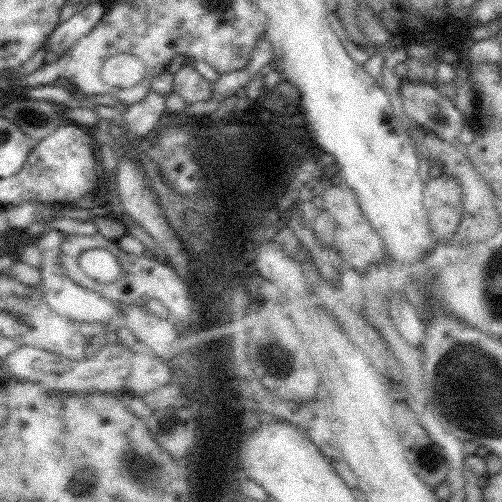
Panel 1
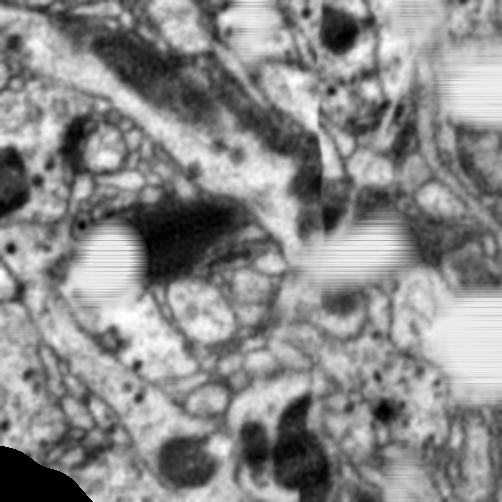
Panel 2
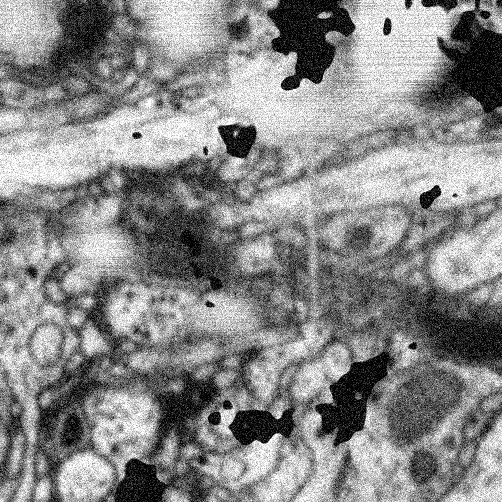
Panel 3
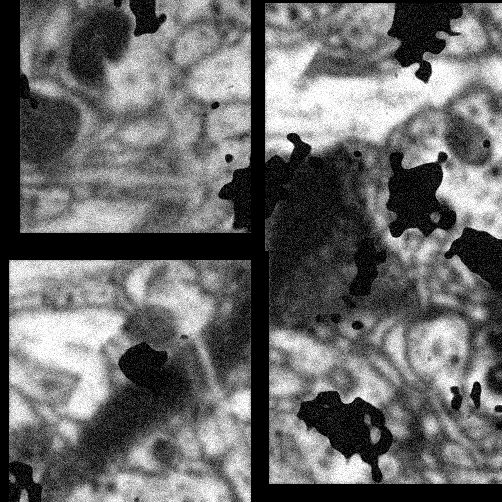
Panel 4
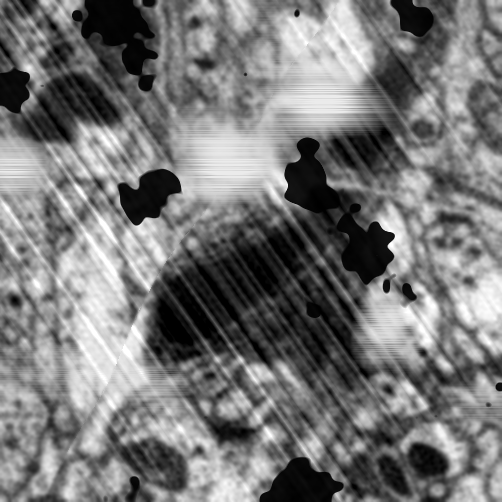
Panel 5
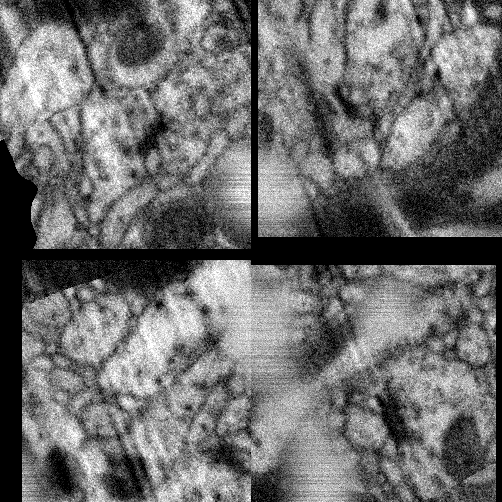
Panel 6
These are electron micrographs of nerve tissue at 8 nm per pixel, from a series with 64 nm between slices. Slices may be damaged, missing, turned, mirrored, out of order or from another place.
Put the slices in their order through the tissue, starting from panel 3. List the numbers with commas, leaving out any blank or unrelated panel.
3, 1, 4, 5, 6, 2

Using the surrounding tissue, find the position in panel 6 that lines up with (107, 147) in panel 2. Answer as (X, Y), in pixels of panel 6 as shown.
(362, 427)

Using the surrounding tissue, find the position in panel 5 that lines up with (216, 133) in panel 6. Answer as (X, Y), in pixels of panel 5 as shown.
(169, 132)

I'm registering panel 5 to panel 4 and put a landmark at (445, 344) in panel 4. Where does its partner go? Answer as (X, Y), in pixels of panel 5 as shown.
(379, 409)

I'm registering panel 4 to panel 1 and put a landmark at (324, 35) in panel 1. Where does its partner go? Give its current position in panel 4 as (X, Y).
(376, 81)

